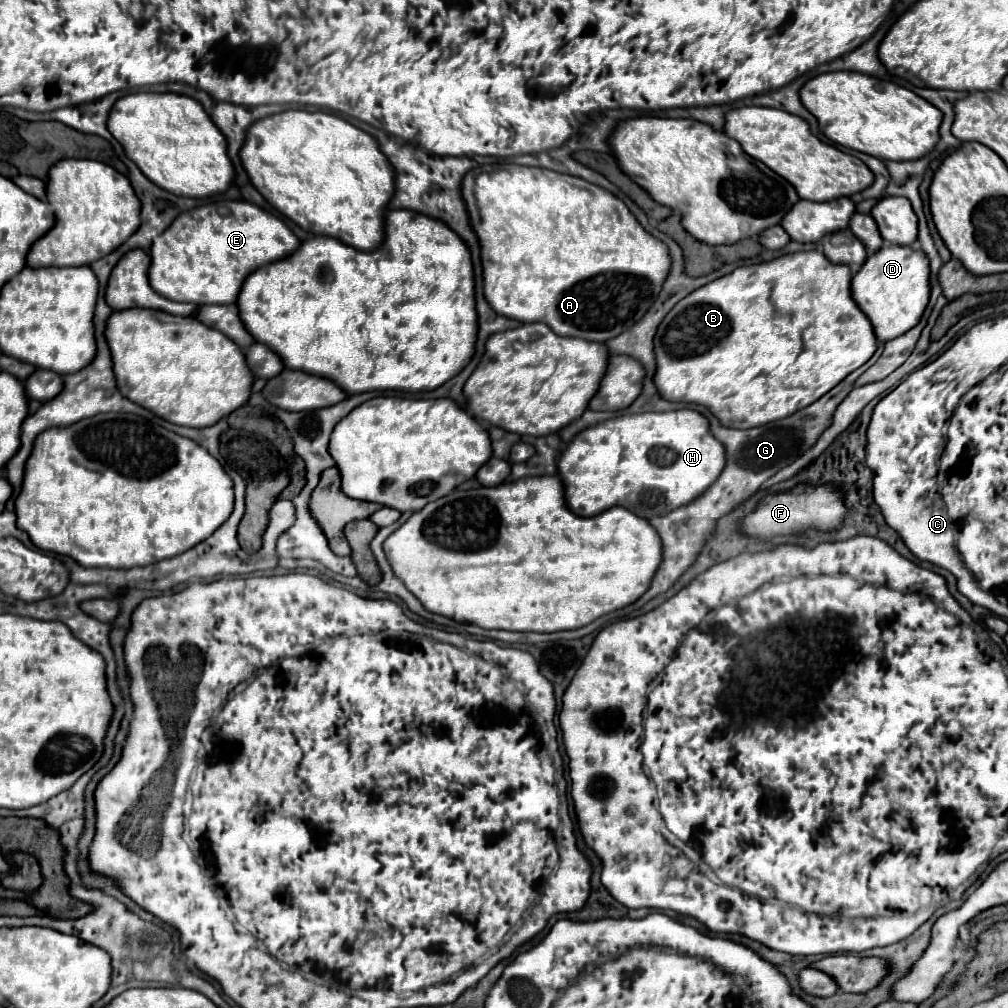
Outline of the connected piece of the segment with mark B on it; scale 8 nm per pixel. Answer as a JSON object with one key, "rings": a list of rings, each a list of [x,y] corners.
{"rings":[[[801,251],[801,253],[789,253],[783,257],[777,257],[777,259],[767,261],[767,263],[737,267],[733,273],[723,275],[721,279],[715,279],[713,283],[707,283],[707,285],[699,287],[697,291],[689,293],[685,299],[681,299],[681,303],[677,303],[665,315],[665,319],[657,327],[653,345],[655,345],[653,351],[655,351],[655,361],[657,361],[653,383],[663,399],[675,401],[675,403],[683,401],[683,403],[703,405],[719,419],[721,425],[733,427],[733,429],[751,429],[751,427],[767,425],[771,421],[789,417],[795,411],[817,401],[821,395],[825,395],[829,389],[833,389],[837,383],[841,383],[851,371],[861,367],[875,353],[877,339],[875,339],[871,321],[865,317],[865,313],[851,299],[851,271],[849,271],[849,267],[829,263],[829,259],[825,259],[825,255],[819,251]]]}

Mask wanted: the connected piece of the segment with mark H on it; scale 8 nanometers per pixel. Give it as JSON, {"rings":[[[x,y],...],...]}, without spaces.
{"rings":[[[677,409],[663,413],[631,413],[619,415],[577,433],[561,451],[557,461],[559,479],[565,483],[565,503],[579,517],[593,517],[601,511],[621,505],[643,519],[663,515],[687,505],[701,495],[723,471],[725,449],[709,433],[709,421],[693,409]]]}

